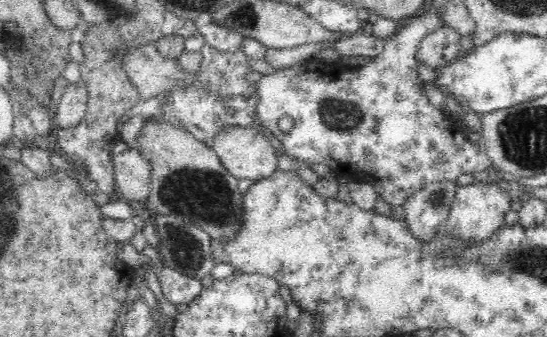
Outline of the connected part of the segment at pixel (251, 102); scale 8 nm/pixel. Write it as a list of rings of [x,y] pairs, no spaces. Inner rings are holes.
[[[211,45],[201,48],[203,60],[199,71],[197,84],[189,88],[174,91],[170,95],[146,98],[136,102],[118,123],[119,138],[126,144],[137,138],[141,127],[148,121],[161,121],[175,127],[183,127],[199,141],[211,143],[215,134],[219,134],[227,126],[247,127],[254,124],[257,97],[253,83],[246,79],[251,72],[248,56],[242,48],[234,51],[219,50]],[[229,107],[231,110],[226,110]]]

